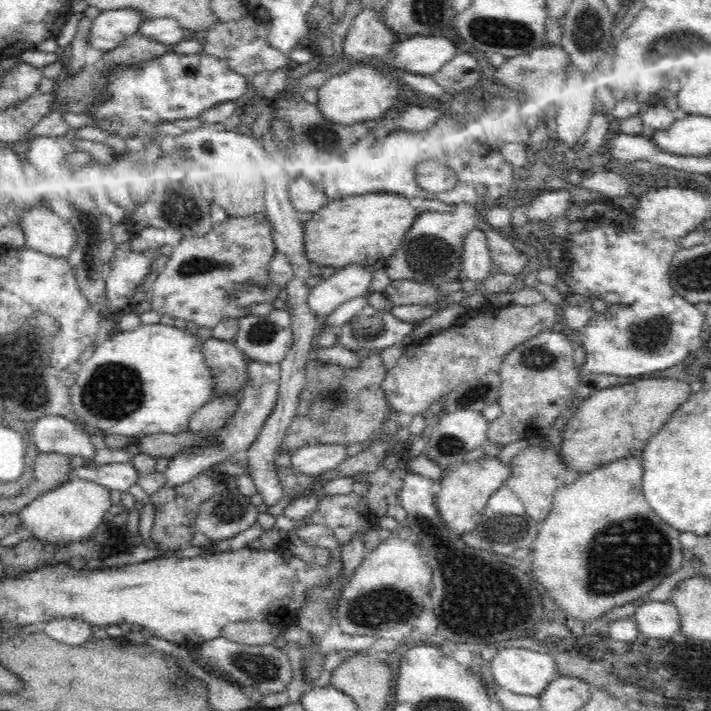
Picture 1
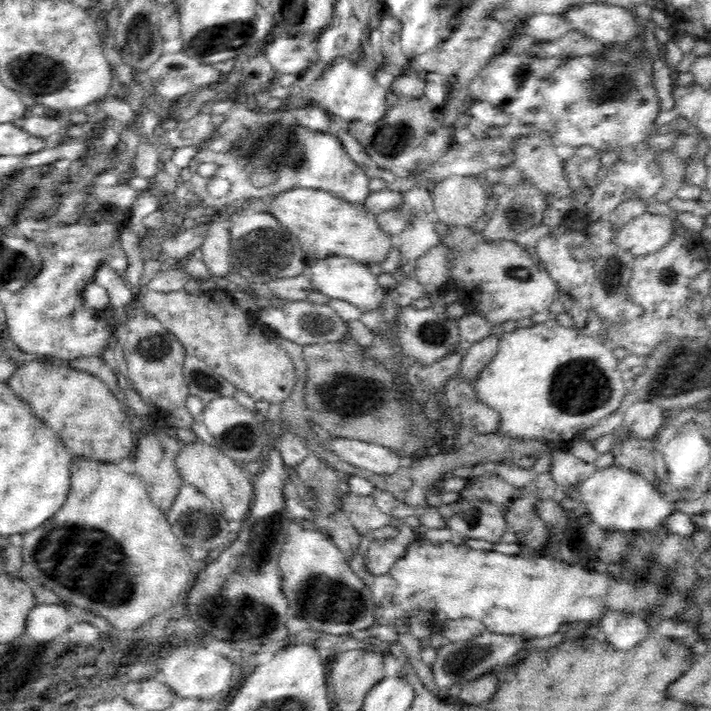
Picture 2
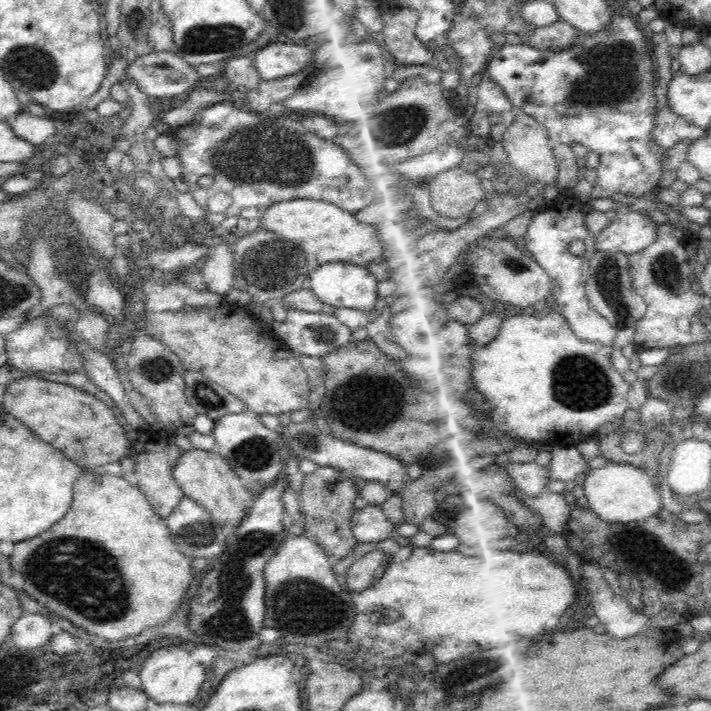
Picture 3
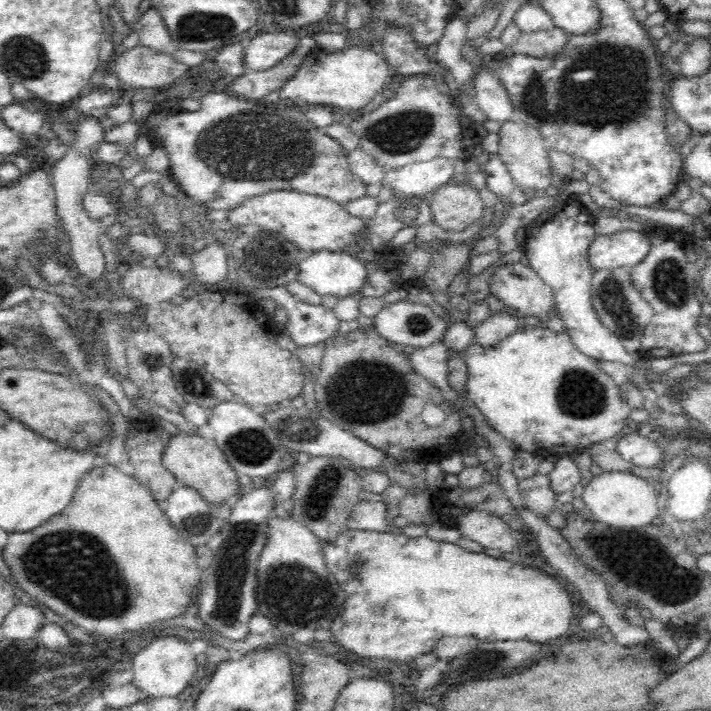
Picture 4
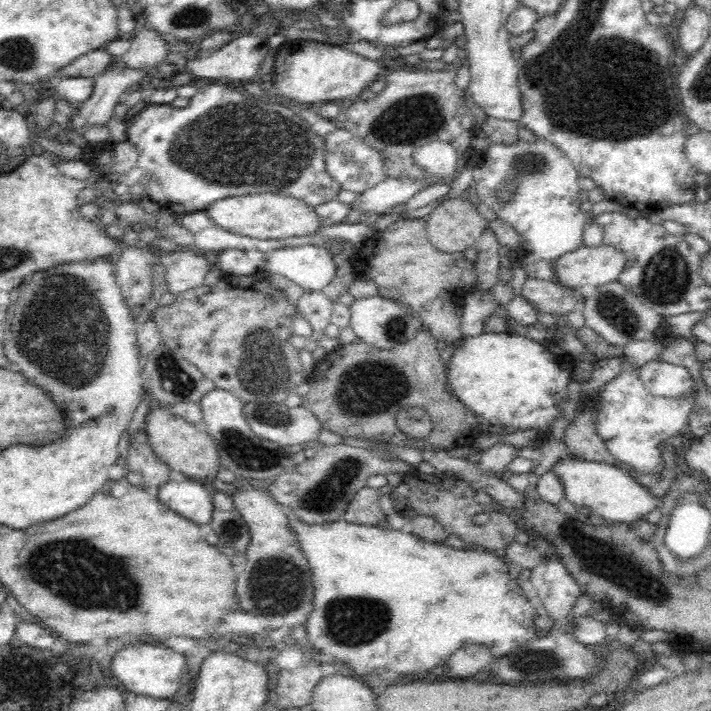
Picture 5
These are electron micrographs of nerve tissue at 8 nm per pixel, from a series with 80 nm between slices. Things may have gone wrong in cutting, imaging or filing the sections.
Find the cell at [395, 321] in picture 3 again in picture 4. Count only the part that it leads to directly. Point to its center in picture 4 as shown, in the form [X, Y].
[411, 324]

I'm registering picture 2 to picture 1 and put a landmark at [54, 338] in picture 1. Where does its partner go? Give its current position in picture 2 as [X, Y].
[643, 330]

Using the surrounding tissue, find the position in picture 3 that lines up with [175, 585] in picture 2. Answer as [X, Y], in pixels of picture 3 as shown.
[164, 593]

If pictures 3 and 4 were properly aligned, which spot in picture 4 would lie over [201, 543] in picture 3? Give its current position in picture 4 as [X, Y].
[198, 534]

